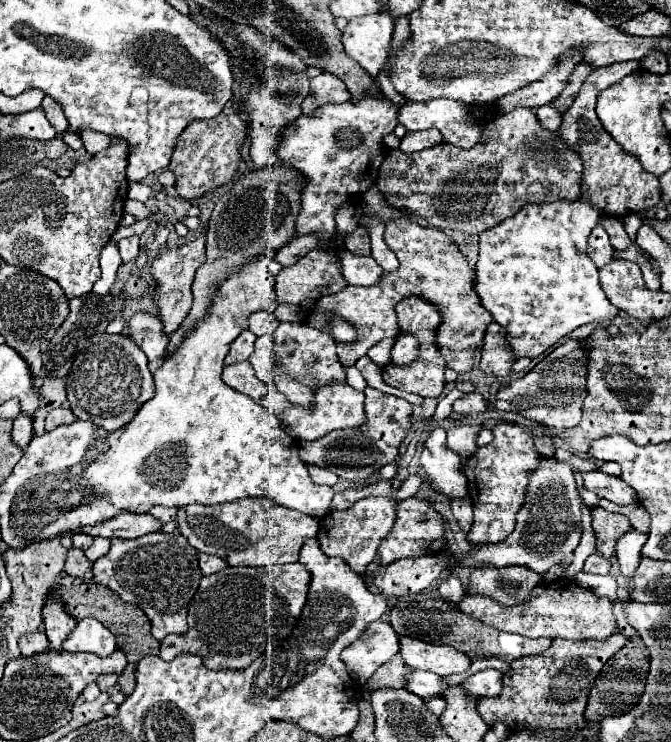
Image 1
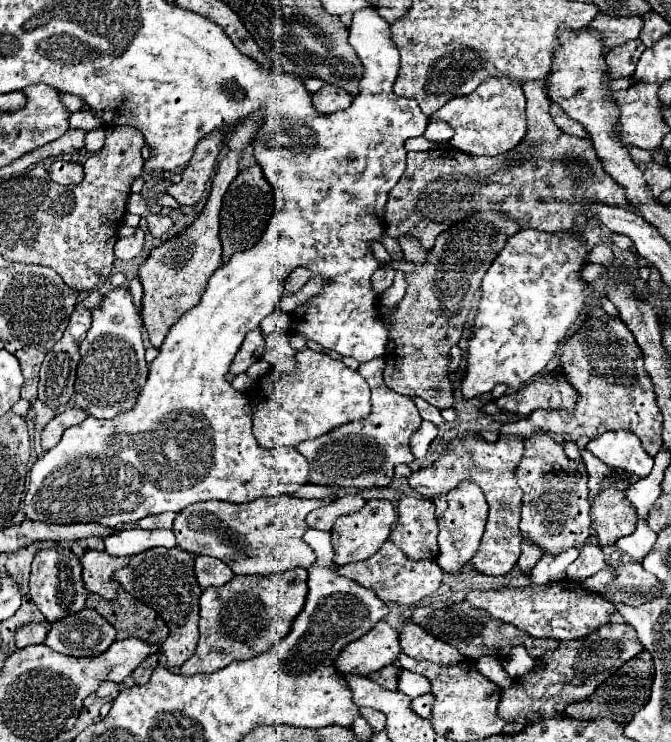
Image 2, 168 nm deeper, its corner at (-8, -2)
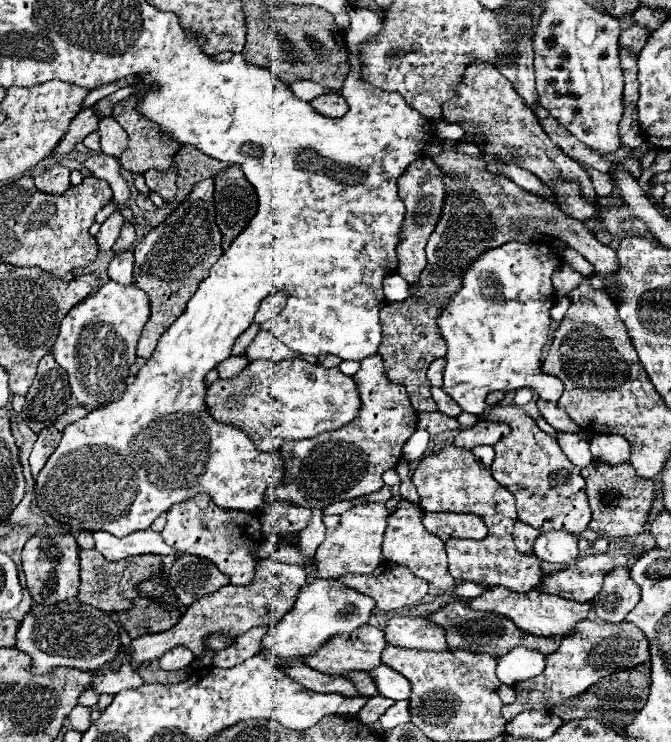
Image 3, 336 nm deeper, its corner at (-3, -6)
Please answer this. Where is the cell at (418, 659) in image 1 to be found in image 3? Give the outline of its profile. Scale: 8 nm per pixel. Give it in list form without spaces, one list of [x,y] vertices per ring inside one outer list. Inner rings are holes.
[[[393,616],[385,628],[385,640],[391,646],[411,650],[431,650],[431,652],[447,650],[443,630],[433,622],[429,622],[427,618]]]

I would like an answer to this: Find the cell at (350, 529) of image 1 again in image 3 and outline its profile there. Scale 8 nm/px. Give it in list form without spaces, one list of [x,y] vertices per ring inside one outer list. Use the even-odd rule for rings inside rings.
[[[363,502],[347,510],[339,516],[325,516],[323,522],[327,526],[325,542],[317,548],[315,560],[319,566],[319,578],[337,578],[341,574],[369,574],[373,572],[385,558],[381,554],[383,532],[387,528],[389,510],[385,504]]]

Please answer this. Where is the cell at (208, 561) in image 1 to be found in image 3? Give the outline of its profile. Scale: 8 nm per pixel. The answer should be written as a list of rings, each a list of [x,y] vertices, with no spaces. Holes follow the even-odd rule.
[[[181,554],[169,570],[169,586],[185,606],[191,606],[195,600],[213,594],[227,584],[229,578],[213,562],[197,556]]]

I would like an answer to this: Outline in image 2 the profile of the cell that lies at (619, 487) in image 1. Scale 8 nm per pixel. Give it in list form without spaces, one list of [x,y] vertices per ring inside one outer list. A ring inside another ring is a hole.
[[[582,450],[582,462],[586,464],[586,470],[588,470],[588,488],[590,488],[590,494],[594,492],[594,496],[596,496],[598,490],[602,490],[602,482],[606,482],[606,474],[610,470],[608,470],[608,466],[604,462],[594,458],[594,454],[590,454],[588,450]]]

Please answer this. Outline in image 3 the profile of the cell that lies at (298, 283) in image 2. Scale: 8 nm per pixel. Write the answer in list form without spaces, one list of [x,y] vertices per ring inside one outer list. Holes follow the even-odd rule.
[[[277,292],[277,294],[271,294],[267,296],[261,306],[259,306],[259,312],[255,314],[255,322],[261,324],[265,320],[271,320],[273,316],[277,316],[283,308],[285,308],[285,302],[287,302],[287,296],[283,292]]]

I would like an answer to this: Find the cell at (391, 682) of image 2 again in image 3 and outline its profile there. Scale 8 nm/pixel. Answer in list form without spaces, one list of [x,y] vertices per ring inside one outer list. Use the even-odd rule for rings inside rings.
[[[353,672],[349,676],[349,680],[355,684],[355,688],[363,694],[363,696],[375,696],[377,694],[377,686],[373,686],[373,678],[369,678],[369,672]]]

